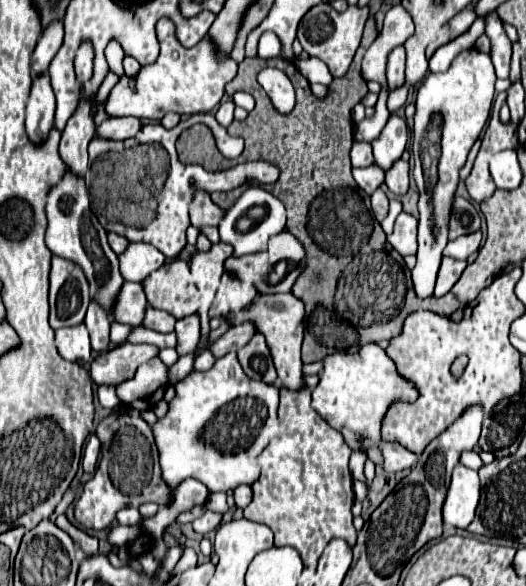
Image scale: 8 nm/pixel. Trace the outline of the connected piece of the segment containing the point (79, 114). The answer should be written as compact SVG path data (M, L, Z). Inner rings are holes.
M93 97L91 99L81 99L79 107L67 121L63 133L61 133L61 143L59 143L59 155L71 171L77 175L85 175L89 169L87 161L87 145L95 137L95 121L93 121Z

